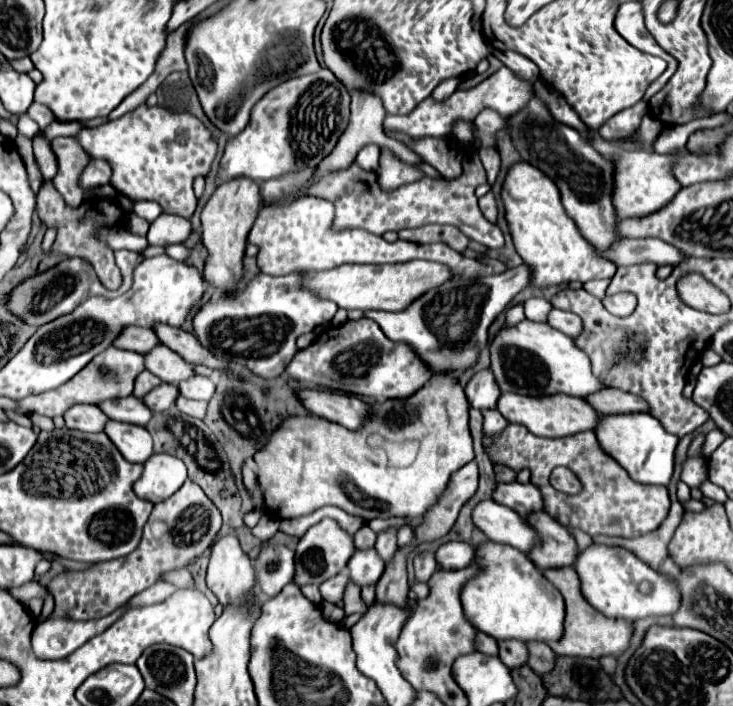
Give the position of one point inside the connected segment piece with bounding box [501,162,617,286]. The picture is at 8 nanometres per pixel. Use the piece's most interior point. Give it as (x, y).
(545, 237)

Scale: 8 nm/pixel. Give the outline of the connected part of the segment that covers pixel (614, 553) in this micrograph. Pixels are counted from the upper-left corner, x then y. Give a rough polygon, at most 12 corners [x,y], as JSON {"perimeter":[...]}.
{"perimeter":[[591,544],[573,568],[605,616],[671,616],[675,582],[627,548]]}

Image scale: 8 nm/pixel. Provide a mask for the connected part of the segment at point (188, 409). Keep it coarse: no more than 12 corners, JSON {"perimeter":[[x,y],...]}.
{"perimeter":[[185,396],[175,400],[181,412],[195,418],[207,414],[207,402],[189,400]]}

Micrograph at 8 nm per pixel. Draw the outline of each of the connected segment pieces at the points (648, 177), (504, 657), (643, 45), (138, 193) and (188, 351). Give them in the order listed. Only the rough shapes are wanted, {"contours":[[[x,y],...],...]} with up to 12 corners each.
{"contours":[[[589,129],[613,162],[615,216],[647,216],[681,190],[673,156],[627,150]],[[501,640],[499,658],[507,668],[527,664],[521,640]],[[641,2],[621,4],[615,28],[639,50],[667,62],[645,92],[645,102],[657,94],[677,70],[671,58],[643,24]],[[137,106],[79,142],[111,186],[191,218],[217,142],[189,112]],[[153,324],[151,330],[189,364],[223,366],[191,332],[169,324]]]}

